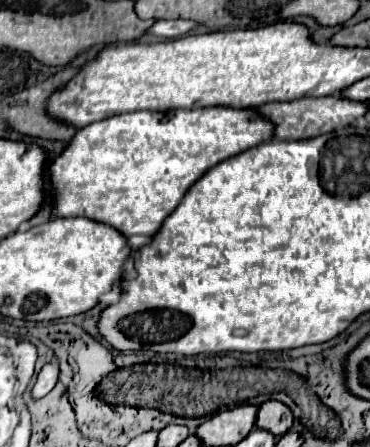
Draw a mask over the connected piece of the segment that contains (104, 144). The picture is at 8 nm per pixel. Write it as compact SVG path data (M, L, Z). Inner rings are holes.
M207 107L207 109L177 109L177 111L133 111L89 123L81 127L69 145L49 165L53 185L53 215L57 217L87 217L111 225L121 235L153 235L165 217L181 203L189 185L193 185L207 169L233 157L253 145L273 139L273 125L261 119L251 109Z

